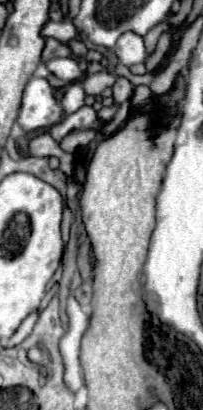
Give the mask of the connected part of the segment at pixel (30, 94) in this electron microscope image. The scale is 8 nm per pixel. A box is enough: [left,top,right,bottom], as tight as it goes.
[17,77,63,133]

